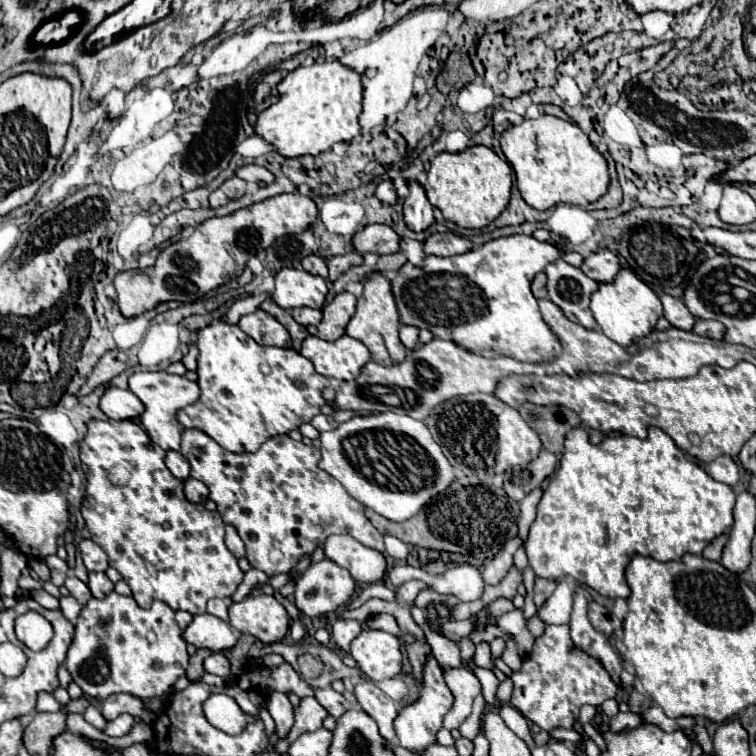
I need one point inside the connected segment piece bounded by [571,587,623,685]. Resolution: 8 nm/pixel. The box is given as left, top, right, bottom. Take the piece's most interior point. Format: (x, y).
(583, 635)

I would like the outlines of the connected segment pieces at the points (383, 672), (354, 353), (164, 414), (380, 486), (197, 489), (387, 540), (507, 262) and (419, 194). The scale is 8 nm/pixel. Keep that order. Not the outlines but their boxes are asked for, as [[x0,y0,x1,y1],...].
[[349,631,401,683],[301,335,371,381],[129,371,199,451],[319,411,455,521],[185,479,209,503],[384,535,410,560],[391,235,563,363],[403,181,433,231]]

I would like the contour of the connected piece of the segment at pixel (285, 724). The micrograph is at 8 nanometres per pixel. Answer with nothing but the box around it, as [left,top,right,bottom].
[267,691,293,737]

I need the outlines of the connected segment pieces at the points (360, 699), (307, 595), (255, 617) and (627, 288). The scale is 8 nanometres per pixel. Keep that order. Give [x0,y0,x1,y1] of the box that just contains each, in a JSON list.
[[355,681,397,743],[295,561,355,617],[229,593,289,645],[589,267,663,345]]

